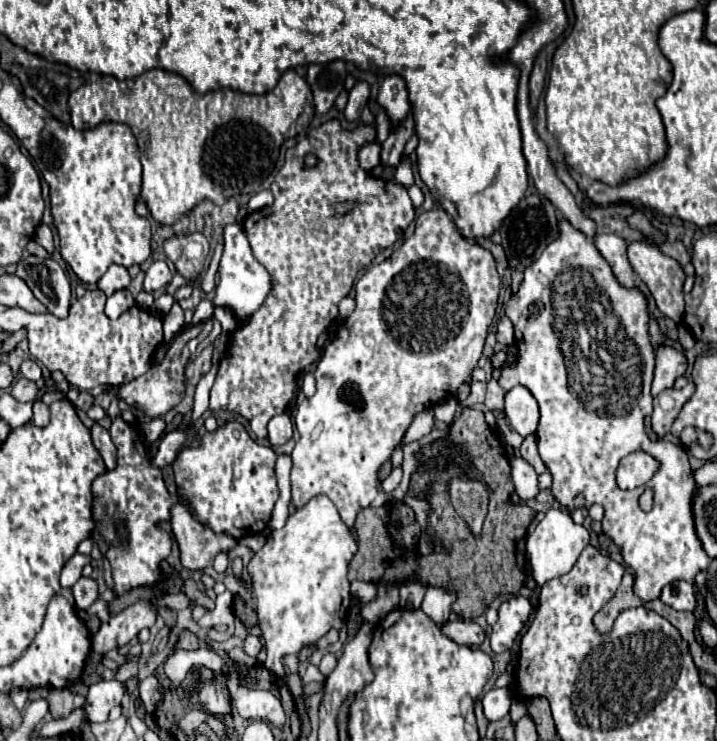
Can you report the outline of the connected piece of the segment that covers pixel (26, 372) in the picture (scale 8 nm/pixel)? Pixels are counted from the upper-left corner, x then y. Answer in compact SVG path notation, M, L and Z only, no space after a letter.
M33 359L23 361L23 365L21 365L19 371L21 371L23 377L27 377L27 379L31 379L31 381L39 381L39 379L41 379L41 367L39 367L39 363L33 361Z

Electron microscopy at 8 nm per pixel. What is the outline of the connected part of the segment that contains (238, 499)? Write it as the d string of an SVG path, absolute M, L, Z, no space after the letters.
M227 423L219 427L215 433L205 433L199 447L185 447L177 461L173 463L175 481L179 485L179 493L189 501L189 507L193 515L207 527L211 527L215 533L225 533L235 539L257 535L265 529L269 523L273 505L279 497L277 477L275 477L275 459L271 447L255 443L243 425L239 423Z

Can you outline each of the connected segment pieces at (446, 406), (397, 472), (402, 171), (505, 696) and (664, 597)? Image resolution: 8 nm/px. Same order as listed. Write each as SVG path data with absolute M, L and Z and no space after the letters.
M447 397L445 401L441 401L435 405L435 419L444 422L446 425L451 425L455 417L455 409L457 409L457 401L453 397Z
M393 467L393 471L387 475L387 479L381 483L381 487L383 487L385 491L391 491L391 489L399 487L399 483L401 483L401 477L403 477L403 471L401 471L401 467Z
M403 157L401 163L397 165L397 173L395 173L395 181L409 187L413 185L413 169L411 169L411 161L409 157Z
M495 687L489 693L485 693L481 701L483 701L483 713L487 721L499 721L509 713L511 693L507 687L501 687L501 689Z
M675 581L661 591L661 601L671 605L673 609L677 607L695 607L695 593L693 585L687 581Z

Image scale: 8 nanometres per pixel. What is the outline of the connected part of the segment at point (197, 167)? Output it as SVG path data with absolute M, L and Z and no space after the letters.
M151 69L137 79L127 81L117 81L113 76L102 75L97 81L87 83L71 93L69 109L75 129L79 129L79 115L87 127L95 127L105 121L117 121L133 129L133 135L139 141L143 163L141 199L147 203L155 221L163 225L173 225L183 213L191 211L203 199L211 199L215 205L223 205L225 199L233 195L257 193L263 179L267 179L267 175L275 167L281 143L291 137L291 119L297 119L301 115L309 93L311 91L307 81L293 69L285 71L279 79L279 85L267 95L247 95L233 89L209 91L201 95L181 75L165 69Z

